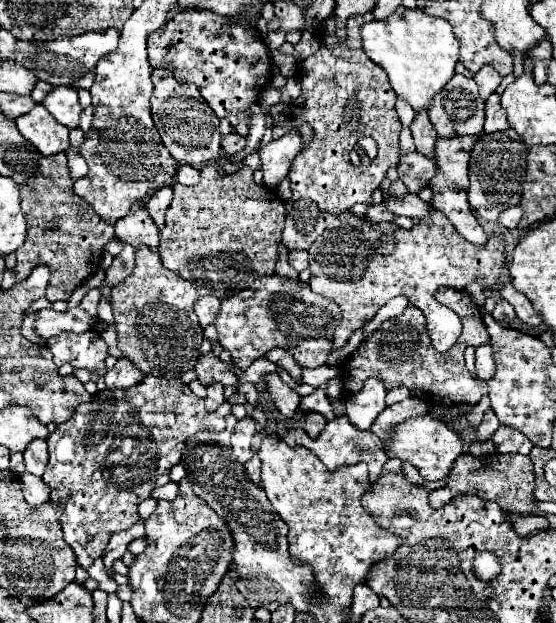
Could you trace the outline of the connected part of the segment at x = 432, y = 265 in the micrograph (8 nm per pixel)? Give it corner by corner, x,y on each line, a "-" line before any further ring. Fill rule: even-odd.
433,210
433,216
429,216
429,220
413,220
411,230
403,230
403,228
395,226
393,222
373,224
373,222
367,222
367,220
353,216
349,212
345,212
341,216
331,214
331,216
327,216
325,222
327,222
327,228
325,228
327,236
321,236
321,240
319,240
323,244
313,244
313,248
309,248
309,270
311,270
309,286
313,292
325,296
327,300
333,300
341,308
343,318
341,318
341,324
333,332
333,350
343,348
355,330
363,328
365,322
373,320
377,310
383,304
387,304
393,296
401,294
401,296
407,296
407,300
413,306
421,308
421,312
425,314
425,318
429,322
427,330
429,330
433,348
439,352
445,352
457,342
457,338
461,334
461,322
455,320
455,314
449,308
441,306
433,294
441,286
465,290
473,282
479,282
483,290
491,290
501,274
503,264
505,264
505,254
503,254
505,242
501,236
497,236
497,234
489,236
485,246
477,248
471,242
467,242
463,236
457,234
457,230
447,220
447,216
437,210

